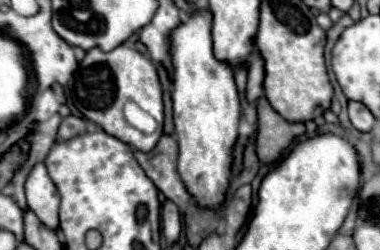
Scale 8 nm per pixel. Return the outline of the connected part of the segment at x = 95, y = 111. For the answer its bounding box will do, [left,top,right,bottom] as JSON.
[73,45,163,153]

